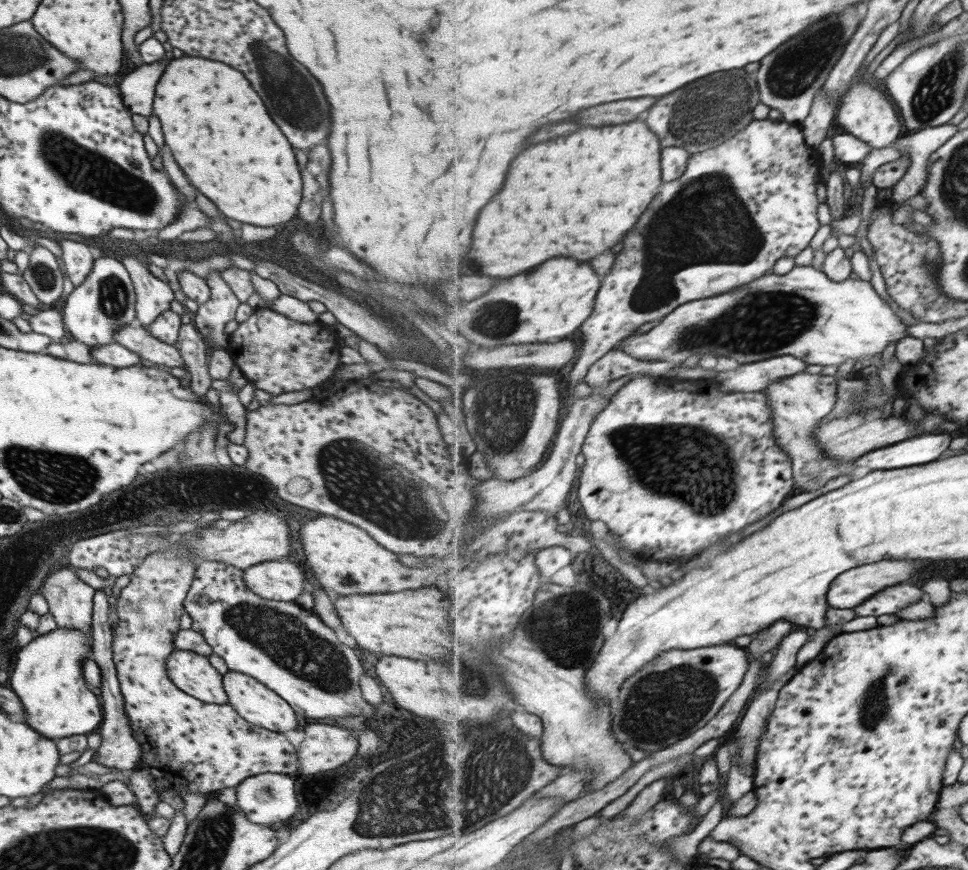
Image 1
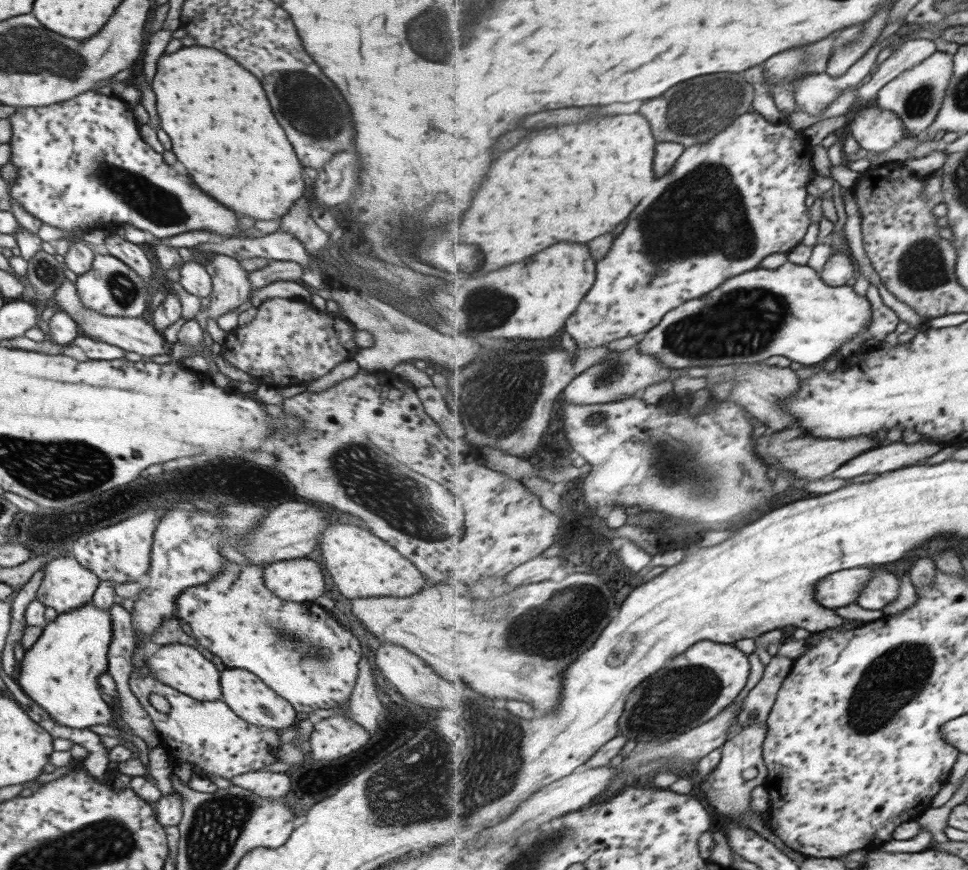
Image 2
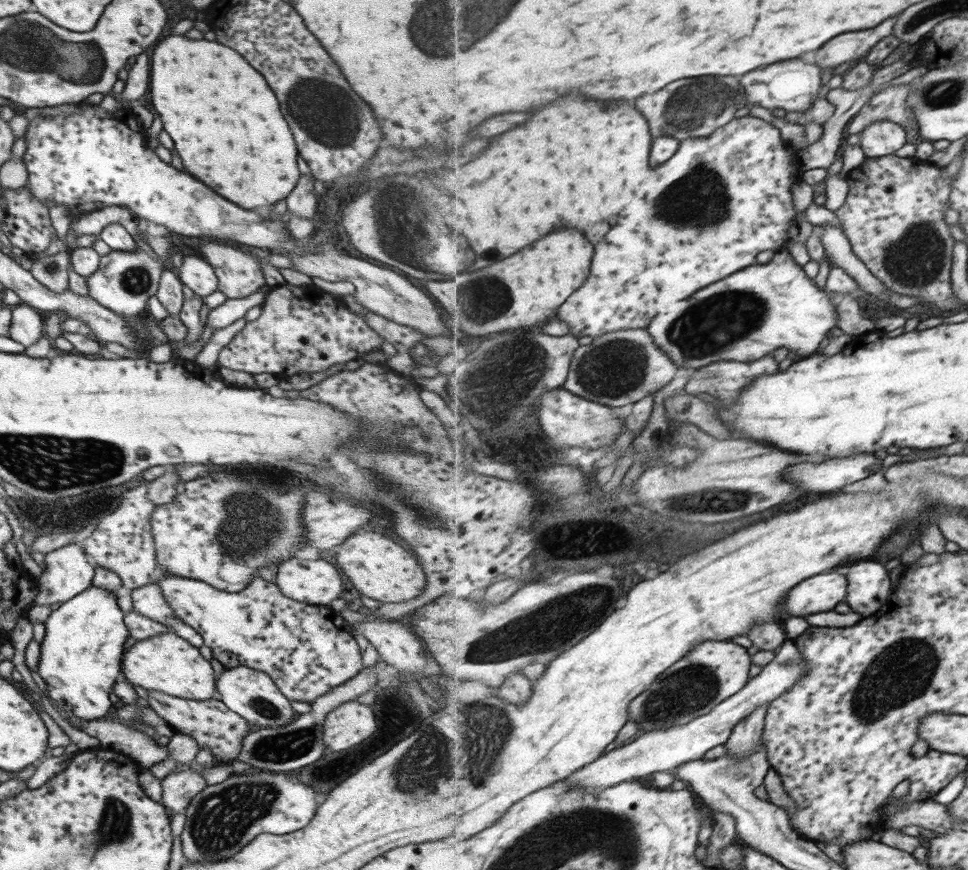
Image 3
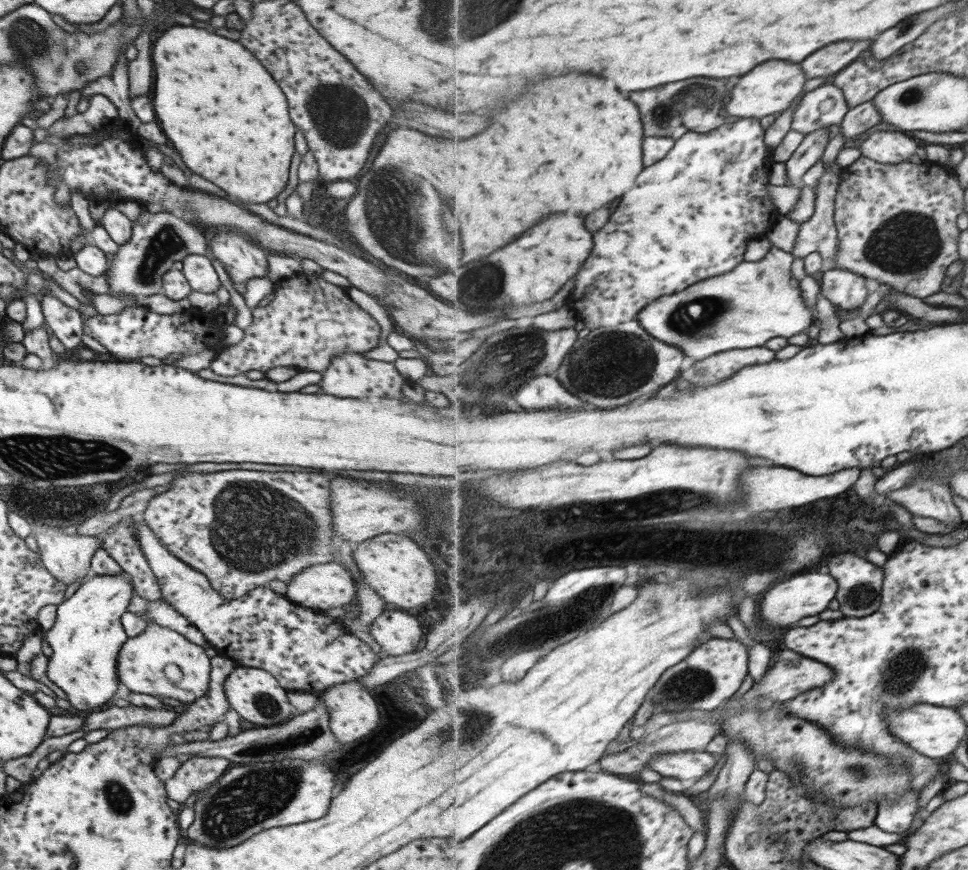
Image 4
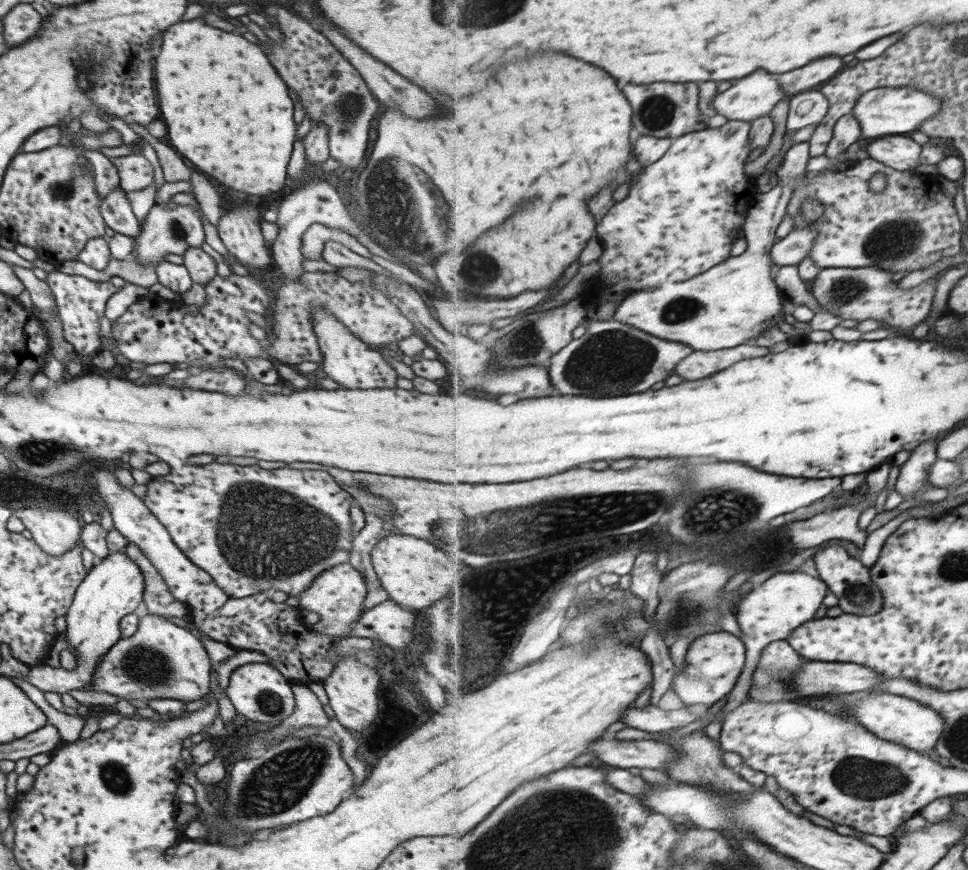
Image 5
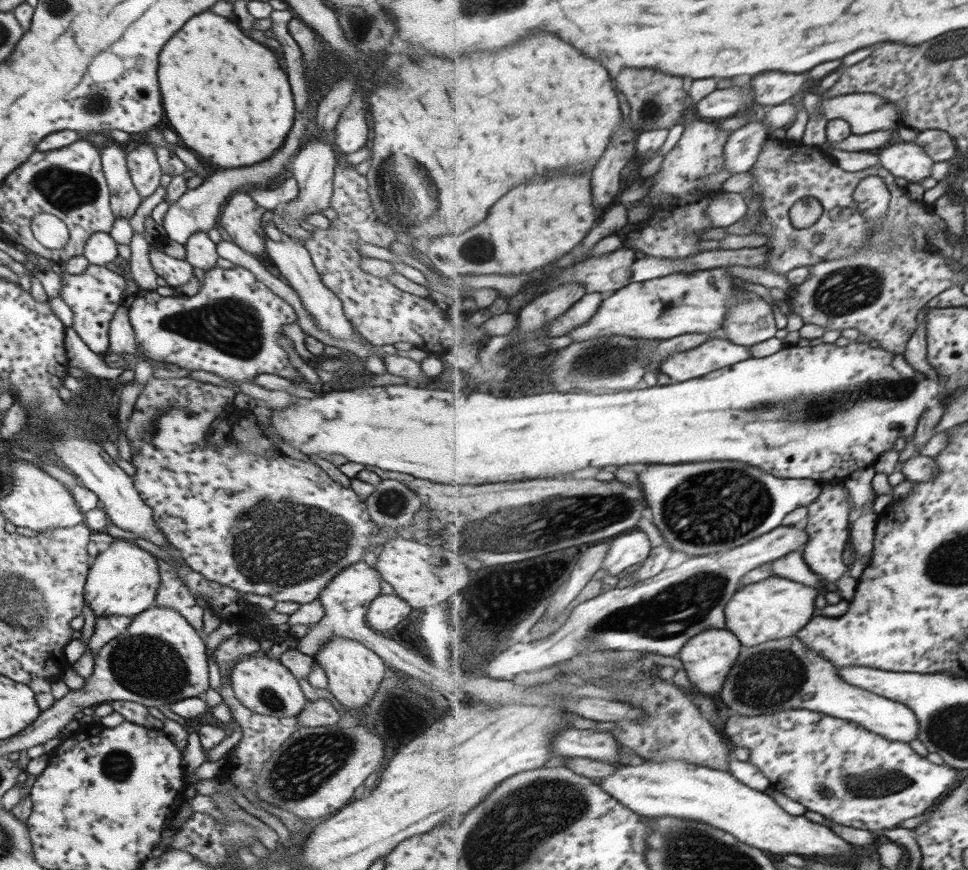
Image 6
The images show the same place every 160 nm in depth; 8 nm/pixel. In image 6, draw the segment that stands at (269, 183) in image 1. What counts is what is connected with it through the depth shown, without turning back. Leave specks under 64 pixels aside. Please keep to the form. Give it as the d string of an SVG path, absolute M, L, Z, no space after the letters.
M201 12L189 18L179 30L179 40L173 36L159 52L157 80L165 118L183 143L183 148L225 170L251 166L269 158L281 146L293 122L293 98L287 84L288 76L279 68L273 52L249 40L227 18L211 12Z

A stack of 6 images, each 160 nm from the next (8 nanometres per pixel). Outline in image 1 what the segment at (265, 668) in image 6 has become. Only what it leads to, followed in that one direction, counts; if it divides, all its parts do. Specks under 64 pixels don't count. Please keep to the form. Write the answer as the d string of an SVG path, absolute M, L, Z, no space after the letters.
M229 671L222 676L223 691L233 710L248 723L256 727L267 729L271 732L284 733L293 730L297 724L297 718L293 709L278 695L275 695L269 688L260 684L251 676L243 675L239 672Z

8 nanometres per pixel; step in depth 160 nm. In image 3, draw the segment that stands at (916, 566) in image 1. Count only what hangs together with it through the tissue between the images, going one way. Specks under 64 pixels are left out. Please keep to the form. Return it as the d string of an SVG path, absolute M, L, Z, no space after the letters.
M831 572L803 580L803 584L791 592L791 600L787 600L787 612L795 616L809 616L835 610L835 606L847 598L847 578L847 574Z

